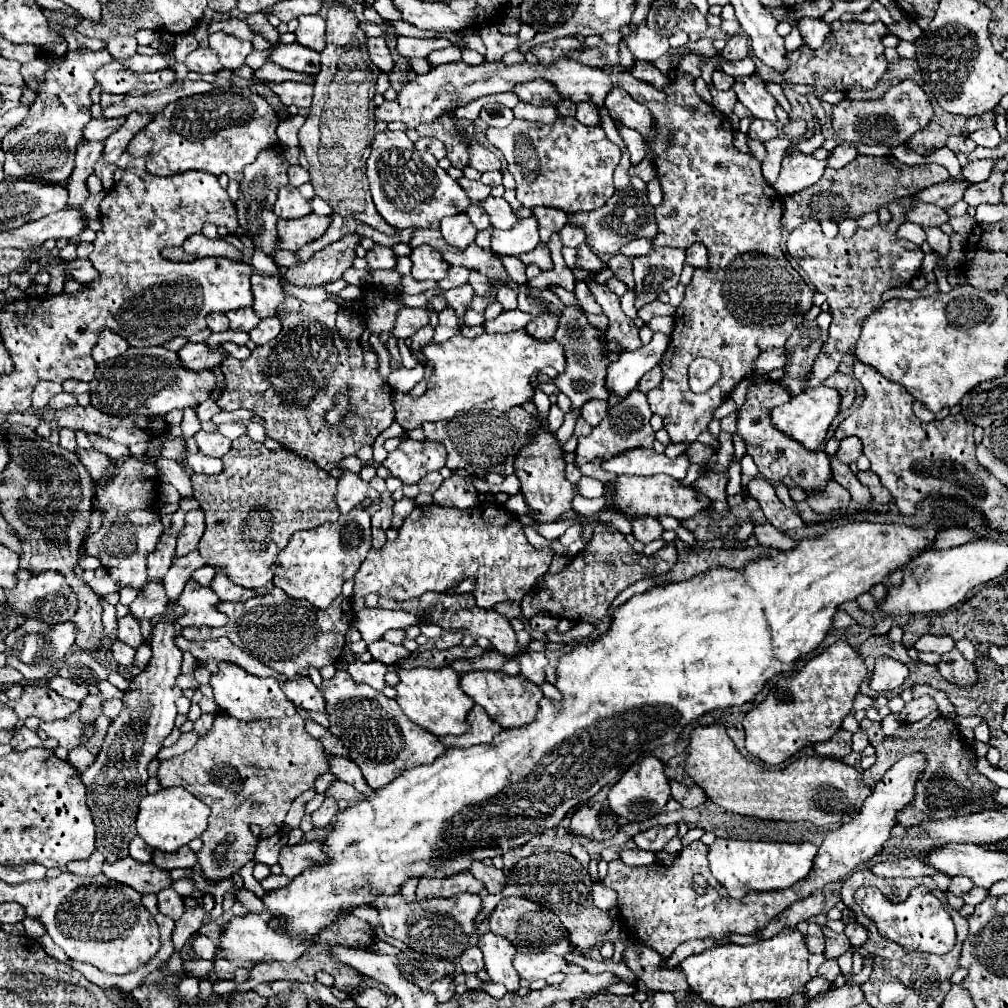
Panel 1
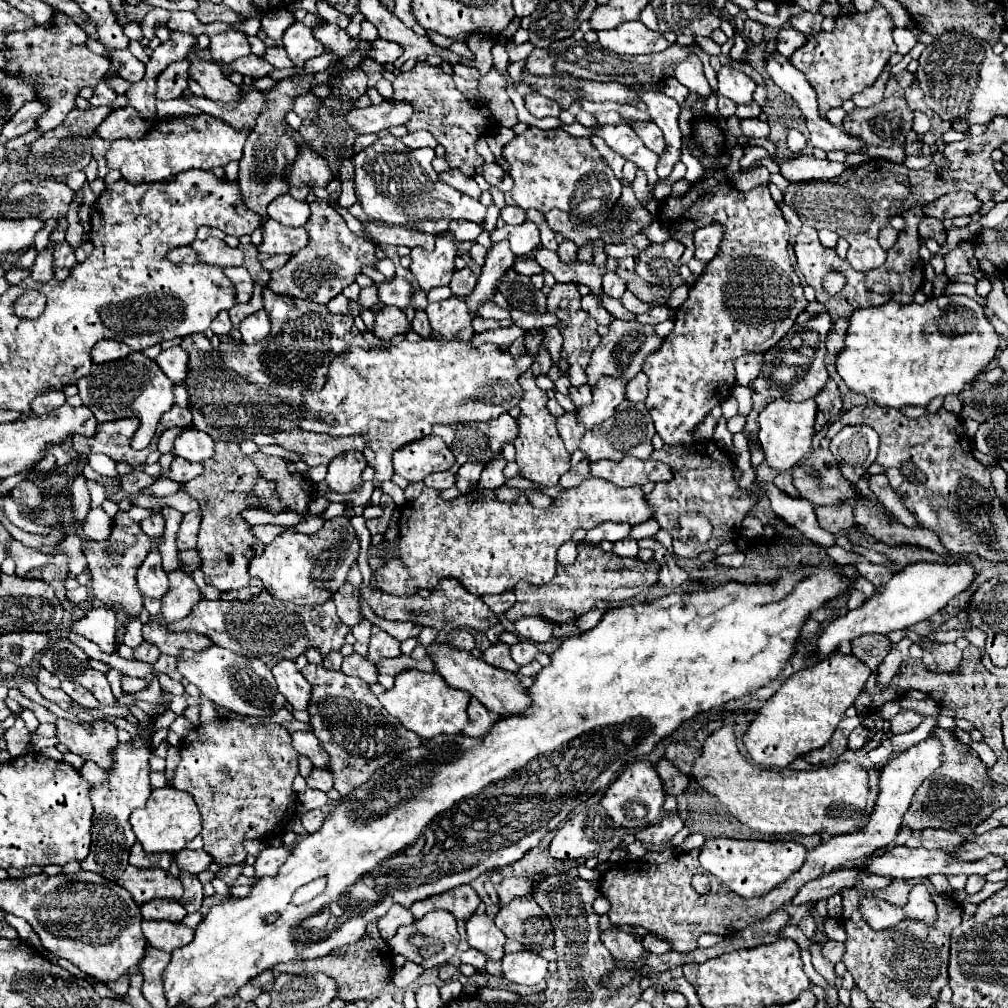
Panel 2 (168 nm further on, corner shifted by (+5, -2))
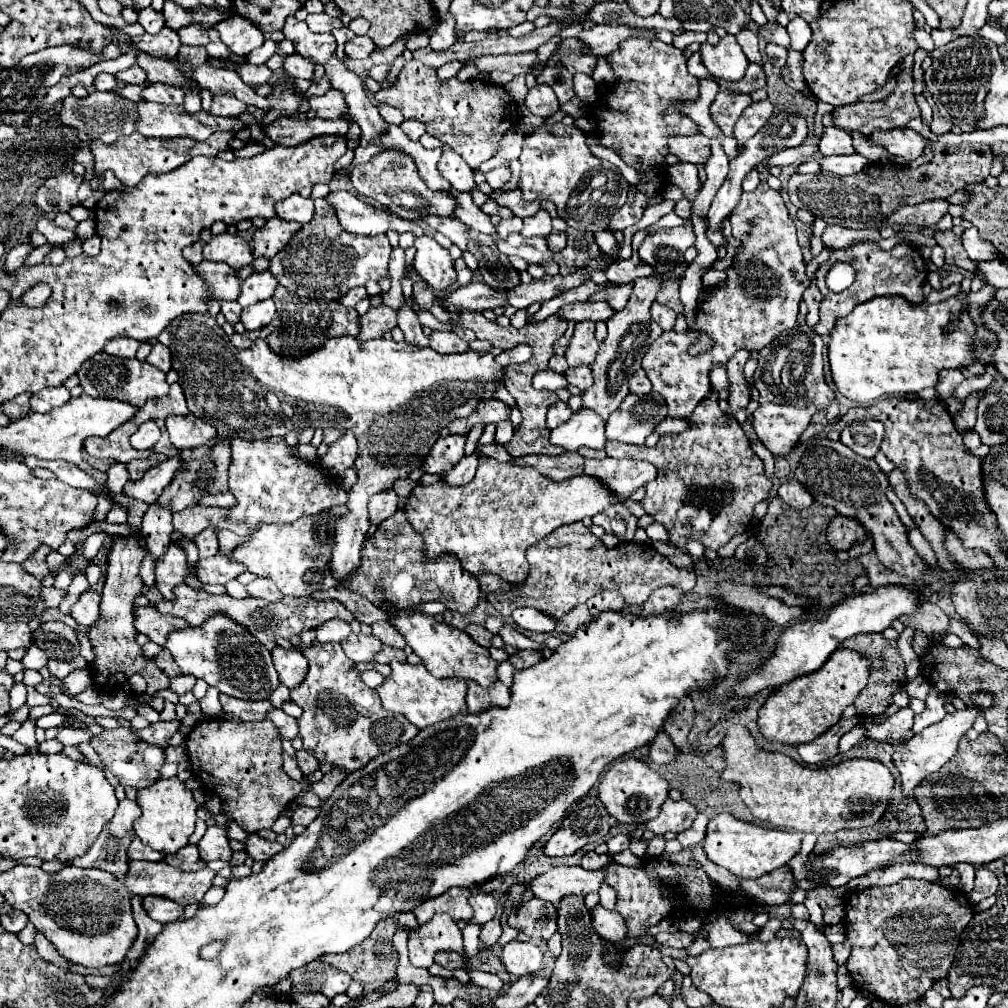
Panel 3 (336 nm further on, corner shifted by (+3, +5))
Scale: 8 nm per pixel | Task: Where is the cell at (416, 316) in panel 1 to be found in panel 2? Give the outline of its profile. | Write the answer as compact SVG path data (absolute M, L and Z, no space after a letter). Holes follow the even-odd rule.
M383 307L377 315L375 315L375 323L373 323L373 329L371 333L379 339L393 339L395 335L405 335L409 331L409 323L407 323L407 317L401 309L397 307Z

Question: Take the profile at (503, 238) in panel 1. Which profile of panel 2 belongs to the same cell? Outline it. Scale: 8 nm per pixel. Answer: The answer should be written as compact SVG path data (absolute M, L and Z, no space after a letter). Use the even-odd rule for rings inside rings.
M525 221L523 225L505 225L501 229L493 229L491 231L491 241L497 243L501 239L507 239L511 243L511 251L515 255L527 255L531 253L535 247L541 245L539 241L539 229L535 223Z

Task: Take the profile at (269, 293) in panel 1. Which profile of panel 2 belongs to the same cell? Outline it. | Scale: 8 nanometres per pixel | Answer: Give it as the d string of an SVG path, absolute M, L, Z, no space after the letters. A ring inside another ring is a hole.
M227 267L227 269L223 269L223 273L231 279L231 283L235 287L237 303L247 303L251 299L251 289L253 289L253 279L247 273L247 269L245 267Z

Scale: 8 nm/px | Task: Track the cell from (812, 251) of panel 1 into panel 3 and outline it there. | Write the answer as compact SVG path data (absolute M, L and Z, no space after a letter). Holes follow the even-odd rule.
M859 242L855 244L853 248L847 248L847 250L833 250L829 260L827 262L821 262L817 272L815 272L815 282L817 282L817 288L821 290L823 294L823 302L821 302L821 318L819 322L815 324L815 330L821 334L821 336L827 336L833 332L835 328L835 320L841 318L841 316L847 316L857 304L861 302L867 302L875 296L891 296L891 294L899 294L899 296L905 296L909 302L913 304L919 304L925 300L923 296L923 290L921 286L925 284L925 278L927 278L927 268L925 268L925 260L921 256L921 252L911 246L911 244L897 244L891 252L877 252L877 244L873 242ZM837 260L843 260L843 262L849 262L855 270L857 270L857 276L855 276L855 282L839 292L839 294L833 294L827 290L825 286L825 274L827 270L831 268L833 262Z

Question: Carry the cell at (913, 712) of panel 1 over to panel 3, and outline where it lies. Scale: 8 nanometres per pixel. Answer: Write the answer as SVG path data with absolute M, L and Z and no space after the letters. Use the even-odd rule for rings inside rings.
M901 708L893 716L887 718L885 724L875 728L875 738L879 742L899 742L907 740L913 730L913 712L909 708Z

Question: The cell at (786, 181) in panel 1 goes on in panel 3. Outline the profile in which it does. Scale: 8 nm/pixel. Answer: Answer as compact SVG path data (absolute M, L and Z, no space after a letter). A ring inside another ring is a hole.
M851 154L851 156L823 156L819 160L821 168L827 172L833 172L837 176L847 176L847 174L857 174L859 170L863 170L869 160L861 154Z

